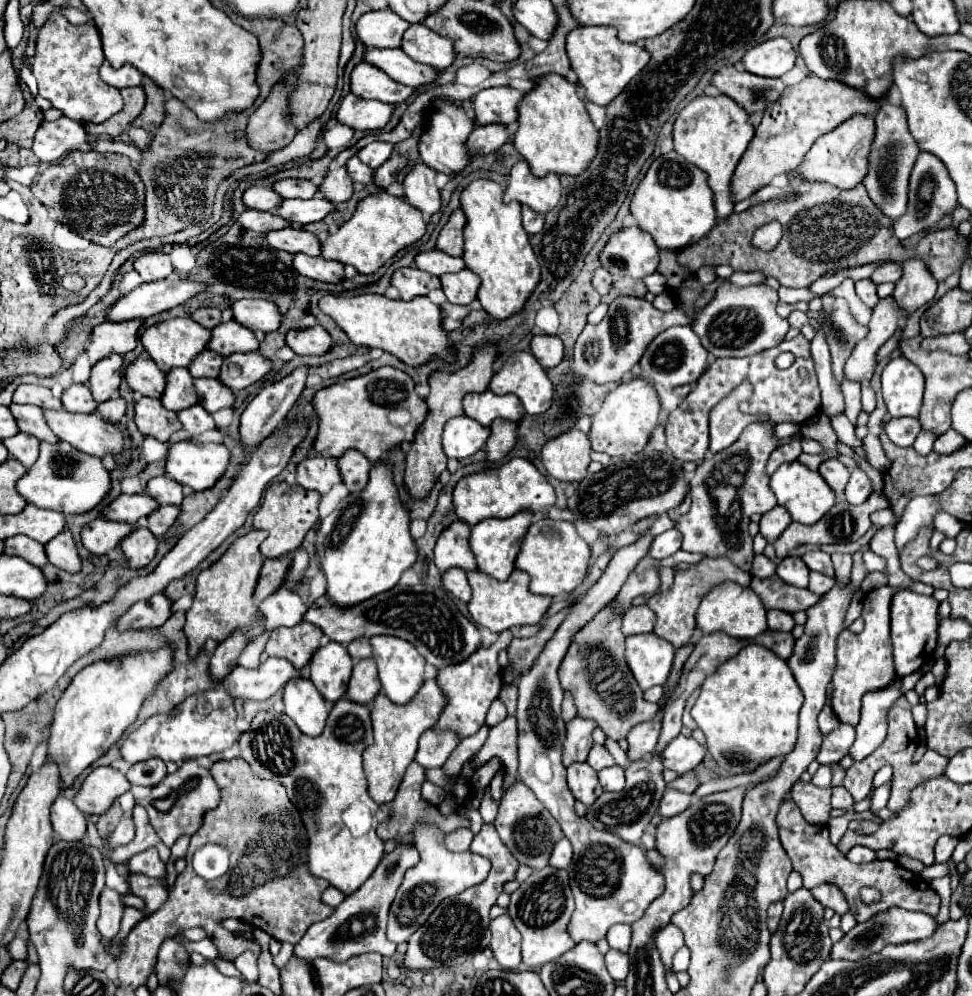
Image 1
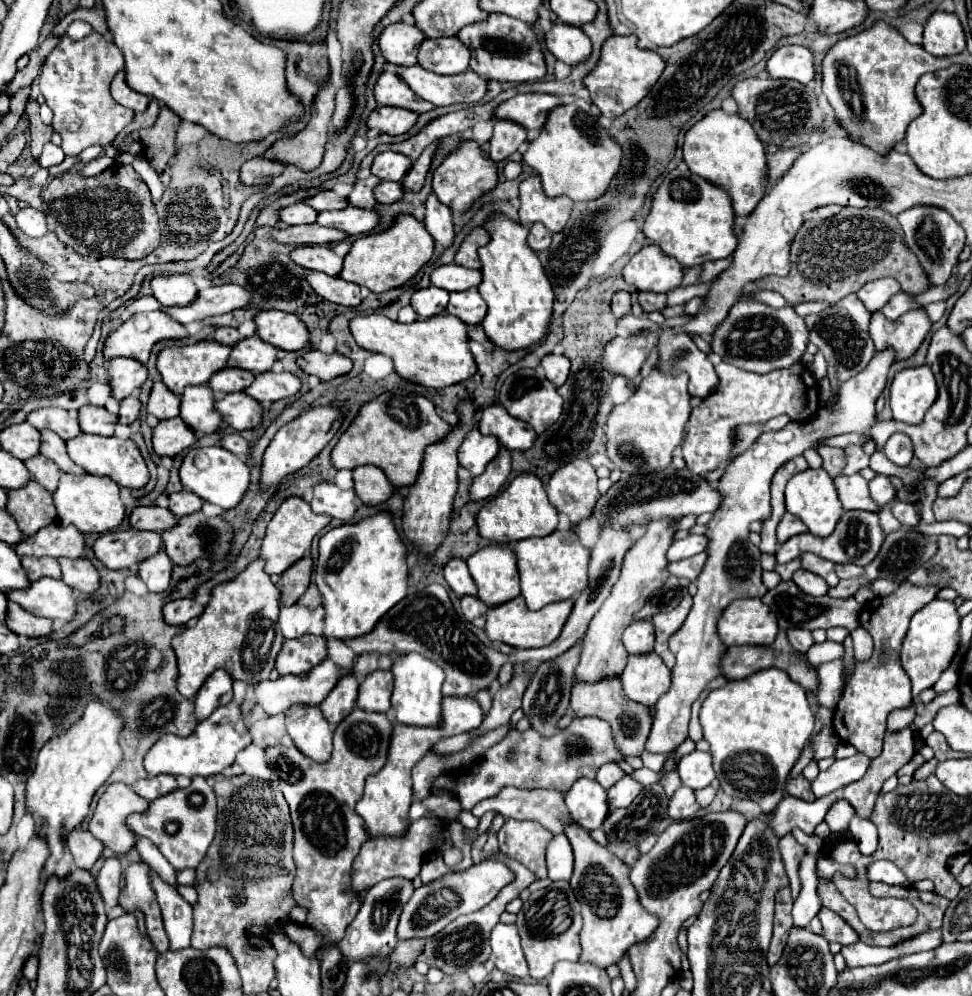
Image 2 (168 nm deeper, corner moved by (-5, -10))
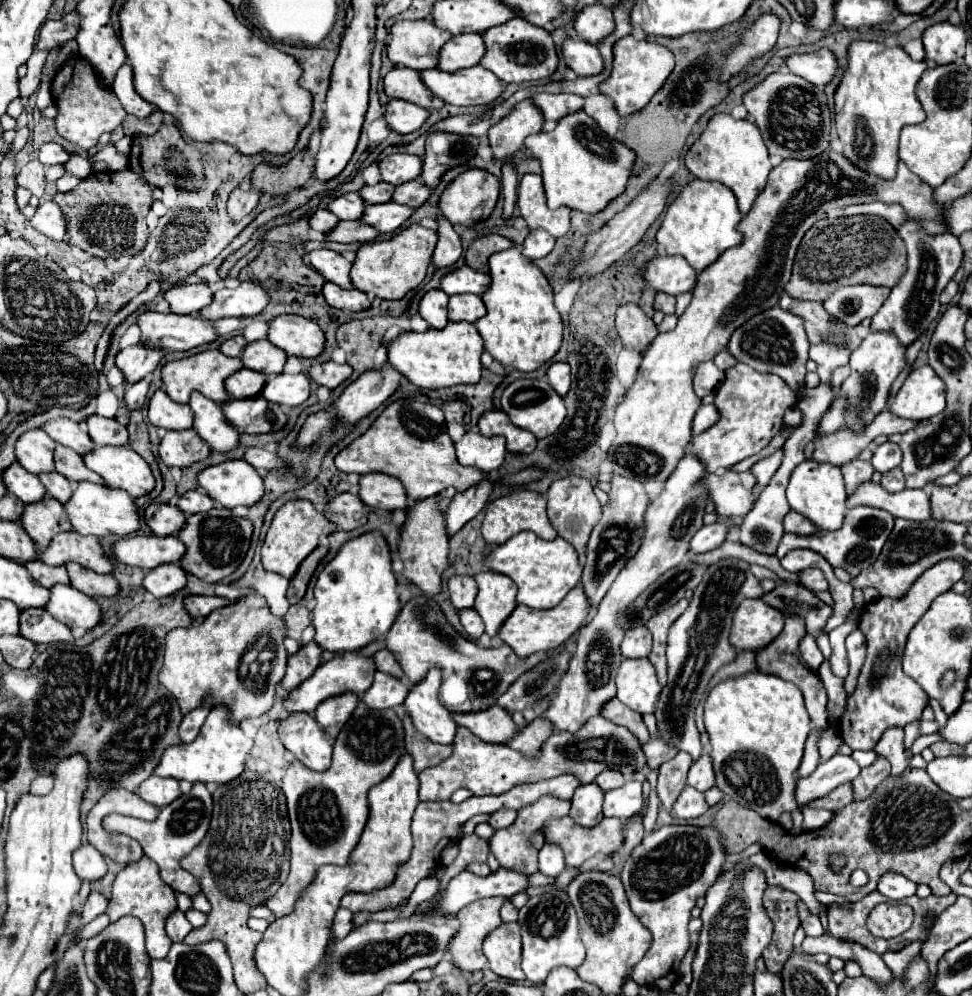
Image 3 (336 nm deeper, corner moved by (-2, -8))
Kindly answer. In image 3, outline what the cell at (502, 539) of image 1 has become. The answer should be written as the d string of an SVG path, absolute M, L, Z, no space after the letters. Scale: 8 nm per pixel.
M489 570L479 572L473 578L479 588L477 598L475 598L475 610L485 622L485 632L489 636L495 636L503 620L517 606L517 600L515 600L517 586L507 576L501 576Z

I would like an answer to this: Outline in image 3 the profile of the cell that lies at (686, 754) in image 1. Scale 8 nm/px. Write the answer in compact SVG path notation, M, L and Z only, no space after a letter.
M701 754L699 760L695 760L689 768L687 774L687 784L697 788L699 792L709 790L711 786L715 786L715 776L713 776L713 768L711 768L711 756L709 754Z

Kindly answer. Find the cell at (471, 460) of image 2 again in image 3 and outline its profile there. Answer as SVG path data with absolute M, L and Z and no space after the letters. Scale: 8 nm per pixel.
M469 430L457 444L457 460L463 466L473 466L483 472L497 470L505 458L503 436L481 436L479 430Z

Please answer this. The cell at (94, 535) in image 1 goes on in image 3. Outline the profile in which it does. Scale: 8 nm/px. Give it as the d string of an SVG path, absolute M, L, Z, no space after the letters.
M129 534L111 546L111 554L117 562L137 566L143 572L165 562L179 562L185 554L185 546L177 536L139 536Z

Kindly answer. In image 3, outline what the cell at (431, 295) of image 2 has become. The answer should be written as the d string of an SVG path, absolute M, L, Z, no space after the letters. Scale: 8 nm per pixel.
M429 290L419 302L419 314L431 328L443 328L447 324L447 294L443 290Z

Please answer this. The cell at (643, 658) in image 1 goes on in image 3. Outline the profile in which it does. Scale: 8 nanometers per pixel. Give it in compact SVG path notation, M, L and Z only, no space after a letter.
M625 658L617 672L617 698L631 710L647 714L655 710L655 702L661 694L657 672L647 658Z

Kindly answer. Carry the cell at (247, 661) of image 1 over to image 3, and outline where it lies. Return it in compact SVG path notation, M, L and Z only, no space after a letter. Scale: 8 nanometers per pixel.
M213 708L205 724L201 726L199 736L191 744L169 746L163 752L161 762L157 764L153 774L171 776L171 778L189 780L189 782L203 782L203 784L207 782L225 784L243 772L245 756L251 750L251 746L253 742L243 734L239 724L233 724L233 720L229 720L229 708Z

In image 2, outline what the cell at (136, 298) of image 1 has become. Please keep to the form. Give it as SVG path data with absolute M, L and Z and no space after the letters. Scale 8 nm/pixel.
M224 284L224 286L210 286L200 290L200 298L196 298L192 306L182 306L182 308L176 306L176 310L164 310L164 312L172 314L172 318L176 318L182 324L190 324L196 320L246 308L250 300L252 296L242 286Z

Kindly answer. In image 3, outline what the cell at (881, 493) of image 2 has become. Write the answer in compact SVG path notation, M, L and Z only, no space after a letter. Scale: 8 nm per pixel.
M893 468L889 472L885 472L881 476L881 486L887 490L887 492L901 492L905 488L905 480L903 480L903 472L901 468Z

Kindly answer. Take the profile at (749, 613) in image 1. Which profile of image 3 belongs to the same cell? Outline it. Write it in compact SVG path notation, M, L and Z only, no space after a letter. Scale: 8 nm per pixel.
M743 600L733 614L729 642L739 650L763 648L779 636L783 622L783 614L763 600Z

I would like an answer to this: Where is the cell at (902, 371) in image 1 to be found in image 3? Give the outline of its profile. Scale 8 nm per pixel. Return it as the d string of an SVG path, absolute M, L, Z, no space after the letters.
M931 366L913 368L887 408L901 418L927 420L945 408L945 384Z

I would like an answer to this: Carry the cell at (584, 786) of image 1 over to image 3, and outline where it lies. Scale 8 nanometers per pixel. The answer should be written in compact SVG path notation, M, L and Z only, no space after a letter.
M581 784L571 798L571 818L581 826L595 826L603 820L603 790L593 784Z

